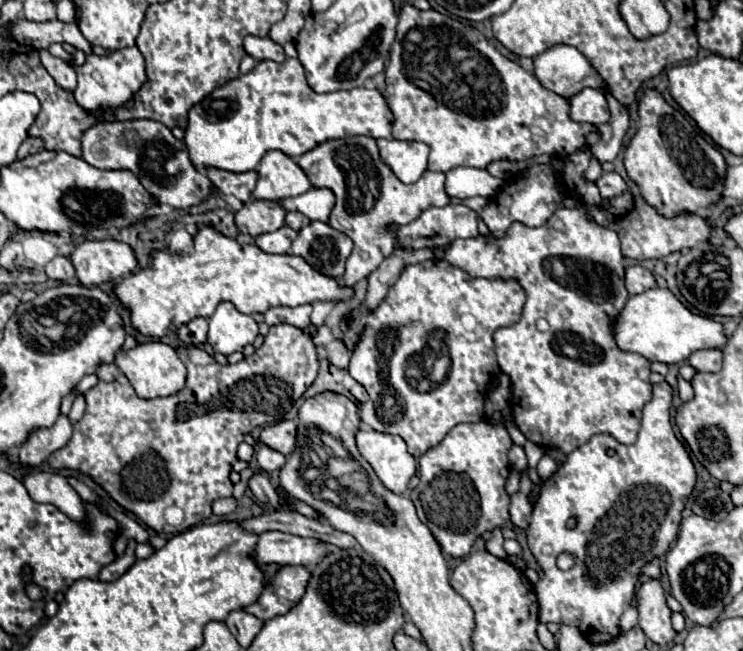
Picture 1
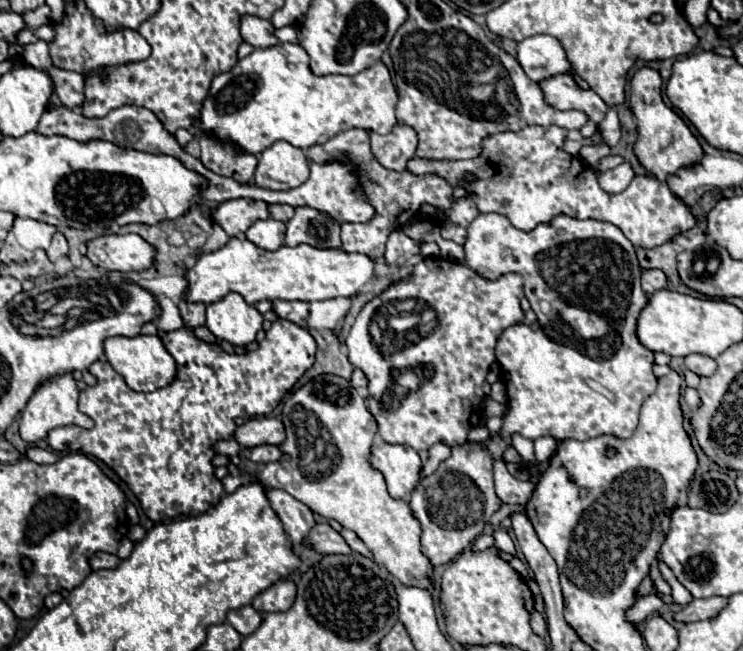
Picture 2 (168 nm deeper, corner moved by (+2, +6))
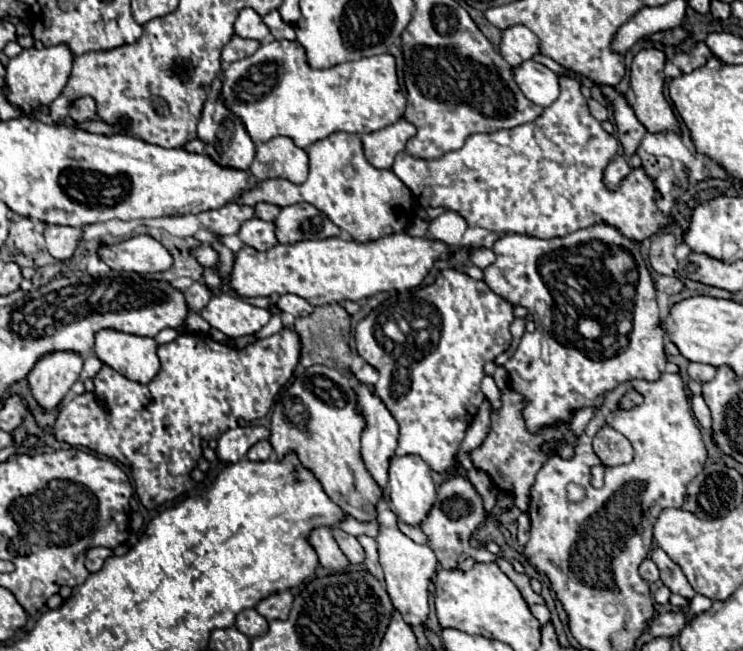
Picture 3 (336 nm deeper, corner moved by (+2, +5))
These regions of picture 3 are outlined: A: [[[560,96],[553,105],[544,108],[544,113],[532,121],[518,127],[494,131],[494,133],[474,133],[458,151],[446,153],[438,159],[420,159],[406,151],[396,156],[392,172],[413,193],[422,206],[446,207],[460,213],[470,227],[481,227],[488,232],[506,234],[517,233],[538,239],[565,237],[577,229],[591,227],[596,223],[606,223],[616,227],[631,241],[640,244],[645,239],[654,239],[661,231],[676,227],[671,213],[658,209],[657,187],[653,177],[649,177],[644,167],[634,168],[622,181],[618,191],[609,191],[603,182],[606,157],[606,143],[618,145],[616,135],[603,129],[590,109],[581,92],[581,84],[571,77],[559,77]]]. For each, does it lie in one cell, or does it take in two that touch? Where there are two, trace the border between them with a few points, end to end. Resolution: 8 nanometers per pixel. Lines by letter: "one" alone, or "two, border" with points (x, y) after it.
A: one

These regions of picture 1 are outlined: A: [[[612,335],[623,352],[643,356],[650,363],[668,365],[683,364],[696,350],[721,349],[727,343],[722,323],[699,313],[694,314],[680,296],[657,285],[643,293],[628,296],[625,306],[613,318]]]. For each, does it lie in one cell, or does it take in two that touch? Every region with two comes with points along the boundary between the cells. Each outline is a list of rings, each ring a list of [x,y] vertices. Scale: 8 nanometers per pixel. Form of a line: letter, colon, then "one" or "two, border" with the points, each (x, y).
A: one

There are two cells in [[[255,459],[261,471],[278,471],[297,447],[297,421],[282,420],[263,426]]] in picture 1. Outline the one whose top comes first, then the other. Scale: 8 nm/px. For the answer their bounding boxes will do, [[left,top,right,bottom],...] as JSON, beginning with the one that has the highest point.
[[259,420,297,457],[254,444,287,473]]

